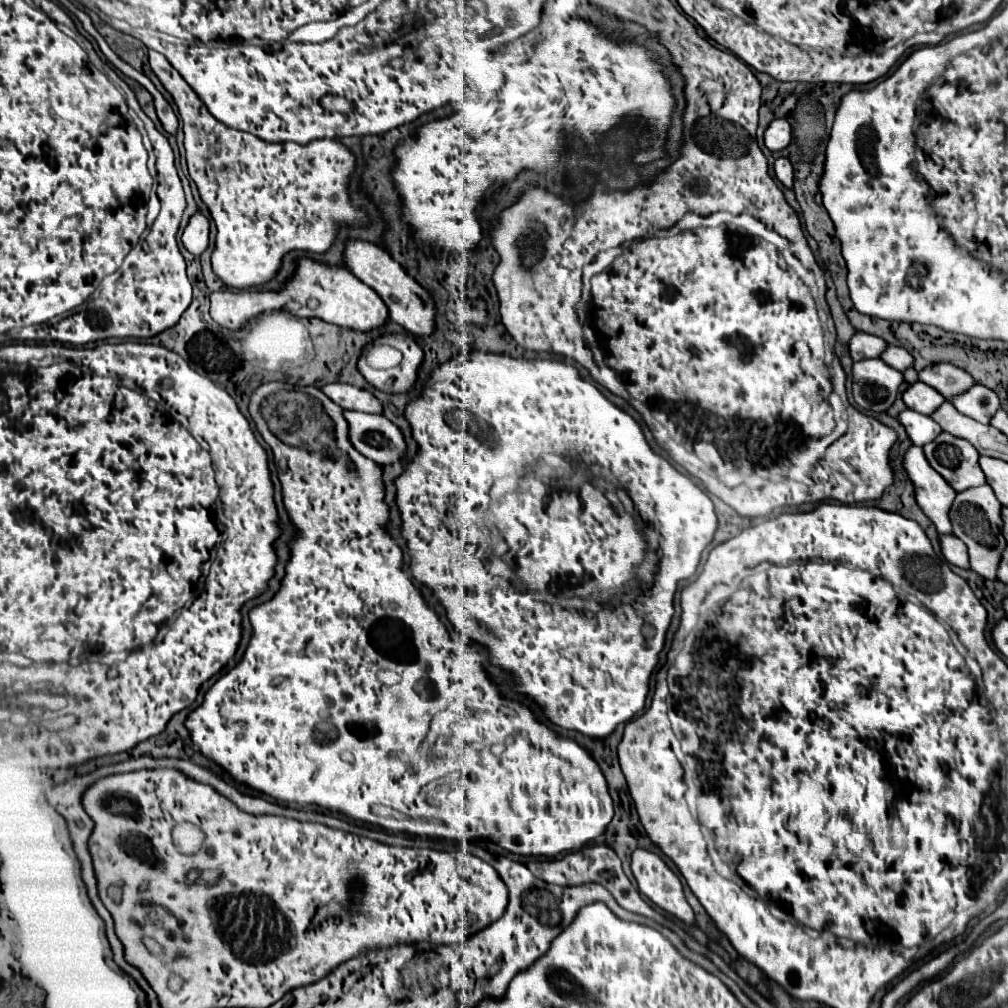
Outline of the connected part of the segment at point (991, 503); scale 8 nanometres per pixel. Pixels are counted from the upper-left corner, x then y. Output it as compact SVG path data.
M988 484L968 488L964 492L956 494L956 500L950 508L950 522L952 522L952 534L958 536L966 548L970 558L970 570L974 570L980 576L994 580L994 568L998 566L998 556L1002 554L1002 548L1006 548L1006 540L1000 532L1002 518L1000 518L1000 504L990 490Z

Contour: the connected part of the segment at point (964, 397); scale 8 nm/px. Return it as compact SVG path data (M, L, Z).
M980 384L968 388L966 392L946 398L958 412L962 412L964 416L988 424L990 416L994 416L994 412L1000 408L1000 400L994 392L990 392L990 388L984 388Z

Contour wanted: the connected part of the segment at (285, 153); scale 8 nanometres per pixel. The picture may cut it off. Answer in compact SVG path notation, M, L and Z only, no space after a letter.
M150 50L150 68L162 82L162 86L174 98L183 122L184 146L188 172L198 186L202 202L208 206L212 220L216 222L216 246L212 252L212 270L232 288L250 288L268 282L280 268L282 256L290 250L304 252L324 252L333 245L338 228L342 225L362 227L366 216L354 208L348 200L346 186L348 176L354 170L354 156L338 140L312 140L310 144L266 144L248 132L238 132L218 124L206 106L194 96L194 90L178 76L170 62L160 54Z

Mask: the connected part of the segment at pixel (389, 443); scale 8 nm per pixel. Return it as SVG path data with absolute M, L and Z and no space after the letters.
M344 410L352 446L376 464L394 464L406 452L402 432L382 414Z

